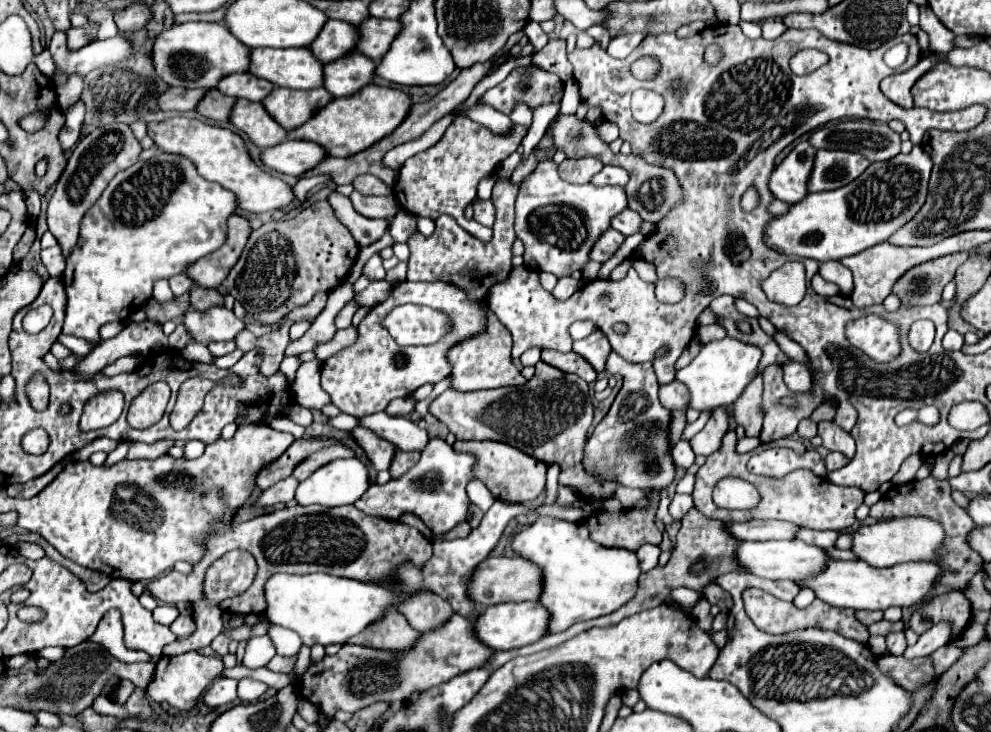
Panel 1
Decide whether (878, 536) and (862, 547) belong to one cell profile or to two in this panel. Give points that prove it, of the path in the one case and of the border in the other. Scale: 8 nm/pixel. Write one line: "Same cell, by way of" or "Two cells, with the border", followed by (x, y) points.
Same cell, by way of (861, 547)

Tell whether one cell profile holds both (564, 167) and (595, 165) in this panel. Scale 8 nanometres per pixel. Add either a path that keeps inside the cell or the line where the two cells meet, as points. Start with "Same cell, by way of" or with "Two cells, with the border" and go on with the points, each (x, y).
Same cell, by way of (579, 166)

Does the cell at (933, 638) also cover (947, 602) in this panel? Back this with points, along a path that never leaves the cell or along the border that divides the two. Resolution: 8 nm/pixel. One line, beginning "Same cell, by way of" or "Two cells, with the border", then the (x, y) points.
Two cells, with the border (920, 635), (923, 635), (926, 631), (928, 631), (928, 629), (931, 629), (934, 625), (940, 624), (940, 621), (948, 620), (953, 625), (953, 638)

